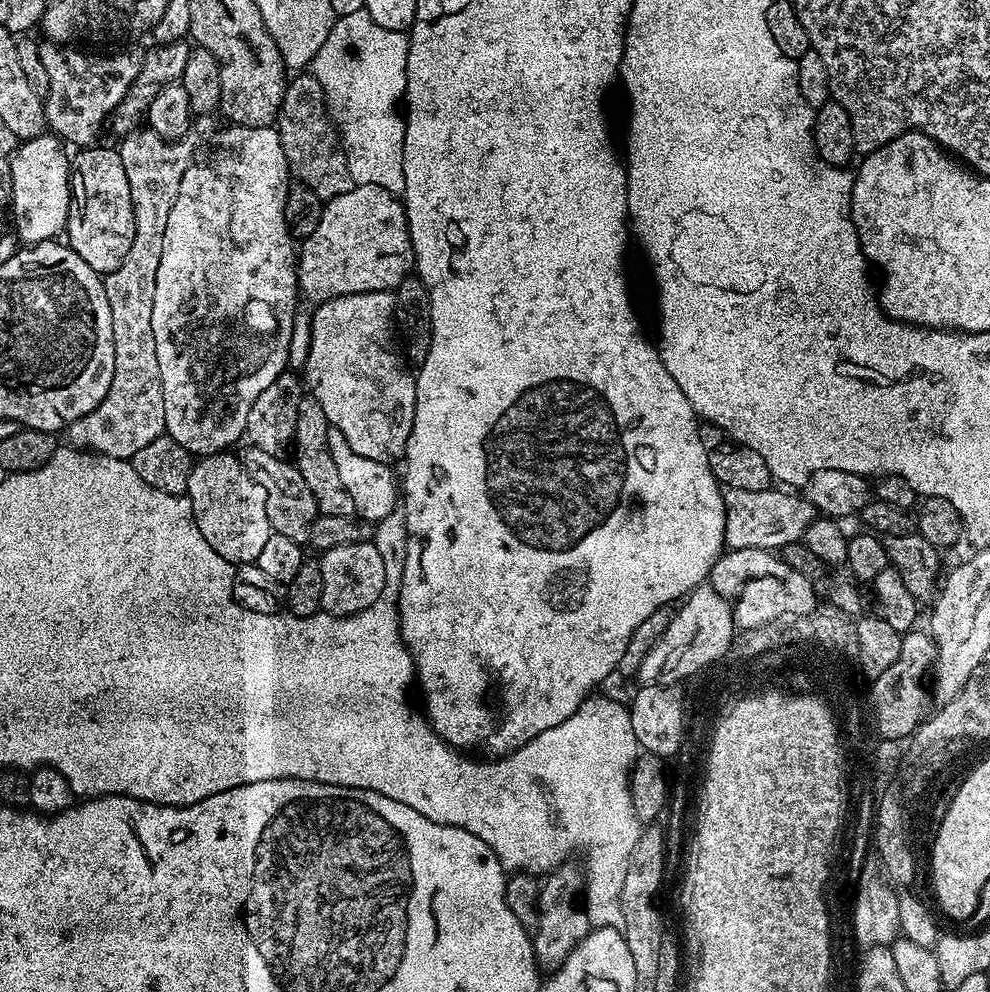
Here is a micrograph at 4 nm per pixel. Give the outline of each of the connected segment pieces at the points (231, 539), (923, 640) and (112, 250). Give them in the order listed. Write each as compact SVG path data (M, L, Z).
M235 451L199 457L188 475L186 495L192 503L192 516L198 530L202 530L202 538L206 538L222 558L234 566L256 563L258 553L272 533L270 518L266 518L266 493L250 478Z
M913 630L901 635L902 650L898 650L898 658L889 669L884 670L879 684L876 684L875 694L877 707L880 708L880 727L883 729L882 734L885 741L888 742L891 742L891 740L907 741L916 731L916 728L925 721L930 712L930 692L926 687L926 682L924 686L924 679L927 681L933 671L933 665L936 662L936 646L927 631L920 631Z
M84 146L77 156L70 160L70 183L72 201L68 207L68 227L66 240L72 249L96 272L107 274L118 270L130 250L130 242L134 242L134 210L130 198L130 182L126 182L126 169L122 166L122 158L115 147Z

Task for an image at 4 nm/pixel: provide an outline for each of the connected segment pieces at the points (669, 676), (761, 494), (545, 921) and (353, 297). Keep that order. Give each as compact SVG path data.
M701 586L692 589L680 606L680 609L675 609L670 626L666 626L658 642L654 642L646 658L642 658L642 666L638 673L641 685L672 686L677 683L675 680L687 681L693 669L707 664L724 649L725 640L728 639L728 620L723 607L720 607L720 600L712 594L712 587Z
M775 487L766 490L734 490L724 492L724 543L729 549L734 548L766 548L783 550L787 544L794 544L804 539L804 532L810 522L818 519L816 507L805 500L803 495L792 490L780 490Z
M565 862L553 868L543 877L540 886L540 911L536 913L532 948L536 952L537 965L544 970L559 969L590 931L584 897L586 876L580 873L578 865L572 863L576 862Z
M392 292L346 294L315 305L314 311L316 313L311 313L310 316L312 333L308 360L302 369L303 383L307 391L308 388L312 391L309 392L311 399L322 406L329 425L337 428L342 438L350 442L354 454L362 454L362 458L374 458L374 462L387 465L391 465L392 460L399 461L404 455L410 430L414 426L416 378L413 369L404 365L405 357L398 351L398 340L394 335L395 295Z

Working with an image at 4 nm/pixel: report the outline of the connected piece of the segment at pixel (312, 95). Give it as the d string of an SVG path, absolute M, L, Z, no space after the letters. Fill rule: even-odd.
M296 74L284 86L284 97L275 128L282 138L282 150L286 150L289 173L299 183L305 184L322 201L333 200L338 194L354 187L348 169L348 157L340 143L336 125L328 115L324 91L310 74Z

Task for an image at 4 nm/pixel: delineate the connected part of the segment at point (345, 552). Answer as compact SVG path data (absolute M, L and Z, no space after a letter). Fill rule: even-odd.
M359 540L344 546L323 549L319 557L322 570L321 609L330 616L352 616L378 602L378 594L386 586L386 566L375 543Z

